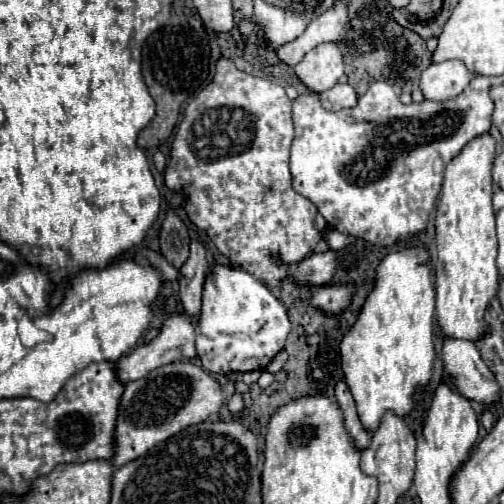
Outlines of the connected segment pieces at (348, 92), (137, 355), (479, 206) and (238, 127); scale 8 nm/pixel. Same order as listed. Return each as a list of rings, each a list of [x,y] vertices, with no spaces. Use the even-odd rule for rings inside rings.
[[[338,83],[328,91],[320,93],[322,107],[328,111],[338,111],[350,105],[356,105],[356,91],[348,83]]]
[[[172,313],[158,337],[148,343],[148,345],[142,345],[142,347],[136,347],[130,355],[118,359],[118,377],[122,383],[128,383],[128,381],[136,381],[138,377],[146,377],[146,373],[150,373],[152,369],[158,369],[170,361],[178,361],[178,359],[192,359],[196,357],[196,347],[194,347],[194,337],[196,337],[196,321],[190,319],[188,313]]]
[[[484,133],[472,139],[448,165],[442,183],[442,195],[436,207],[436,325],[440,339],[466,339],[480,341],[488,335],[484,313],[498,293],[498,241],[496,241],[496,215],[492,209],[492,157],[494,137]]]
[[[218,59],[216,63],[216,75],[214,75],[214,81],[200,91],[198,97],[194,97],[188,105],[186,105],[186,111],[184,111],[184,119],[178,127],[178,133],[174,137],[174,143],[172,143],[172,151],[170,151],[170,163],[168,163],[168,169],[164,173],[164,179],[166,179],[166,187],[172,189],[174,193],[182,193],[184,195],[184,211],[188,215],[188,219],[198,227],[202,229],[210,241],[216,245],[216,249],[226,255],[230,259],[230,263],[234,267],[240,267],[252,275],[256,275],[260,281],[266,281],[268,287],[276,287],[280,289],[282,283],[286,281],[286,275],[294,269],[290,265],[296,265],[298,261],[306,259],[312,255],[314,247],[318,245],[318,241],[322,239],[322,235],[314,229],[312,221],[316,217],[316,207],[306,199],[302,197],[300,193],[296,193],[292,189],[292,177],[290,177],[290,167],[288,167],[288,161],[290,161],[290,143],[292,143],[292,137],[294,137],[294,127],[292,127],[292,101],[288,99],[288,95],[284,93],[284,87],[274,83],[274,81],[266,81],[266,79],[260,79],[260,77],[254,77],[254,75],[248,75],[240,69],[236,69],[236,65],[230,61],[230,59]]]

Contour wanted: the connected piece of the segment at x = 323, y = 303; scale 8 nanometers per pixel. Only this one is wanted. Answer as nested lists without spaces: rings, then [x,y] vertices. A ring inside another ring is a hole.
[[[338,285],[338,287],[312,287],[312,297],[314,305],[320,309],[326,309],[326,313],[340,313],[344,307],[348,307],[350,297],[352,297],[352,287],[348,285]]]

